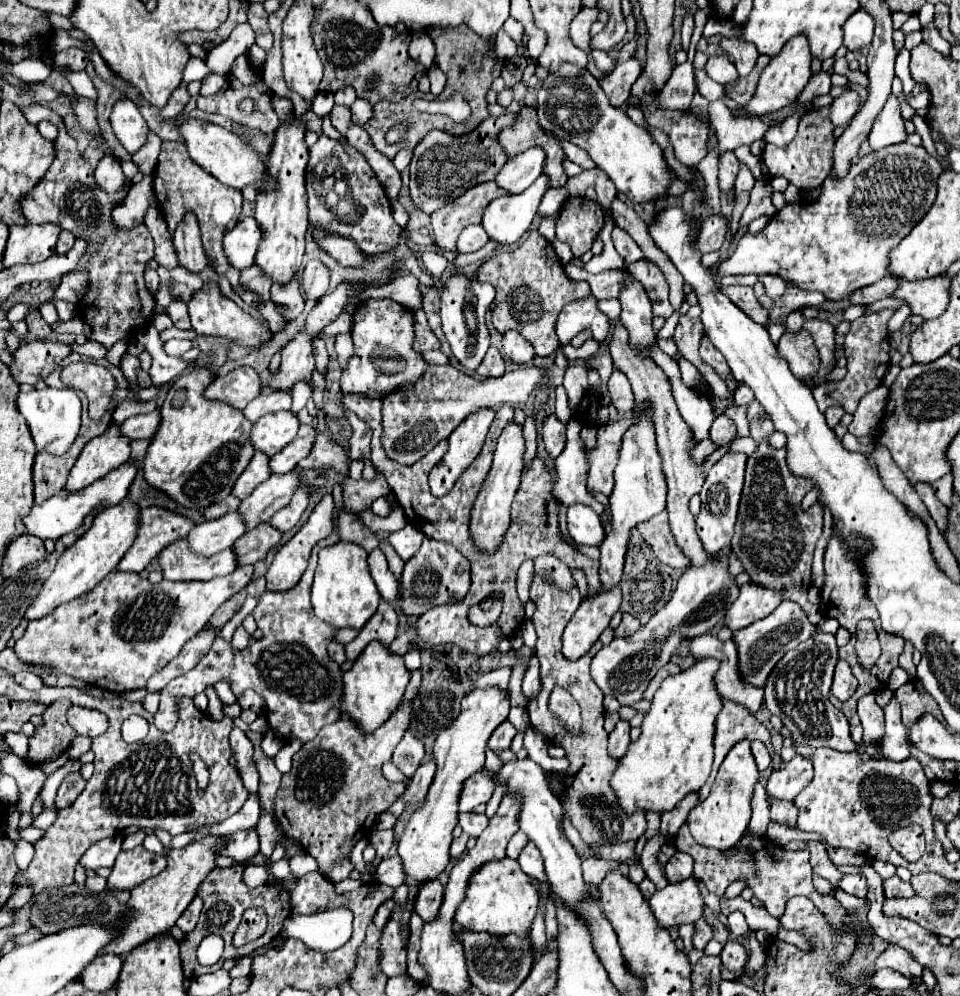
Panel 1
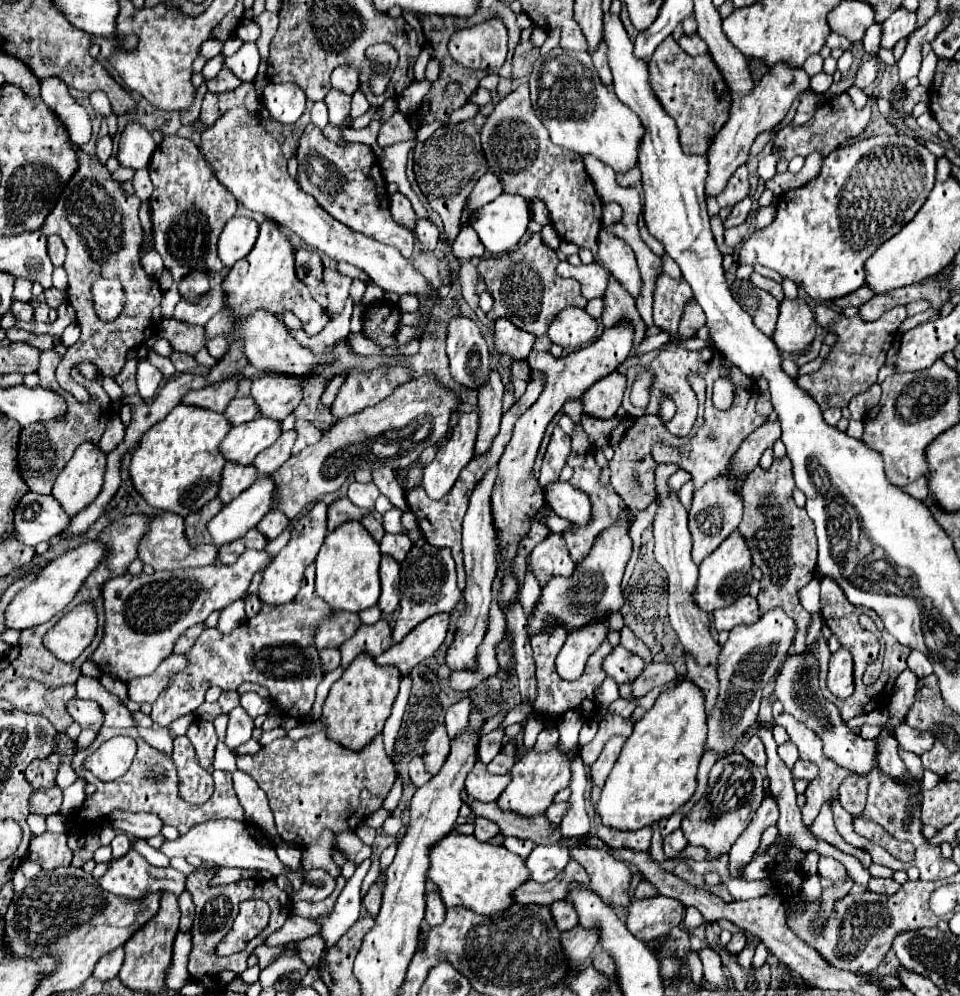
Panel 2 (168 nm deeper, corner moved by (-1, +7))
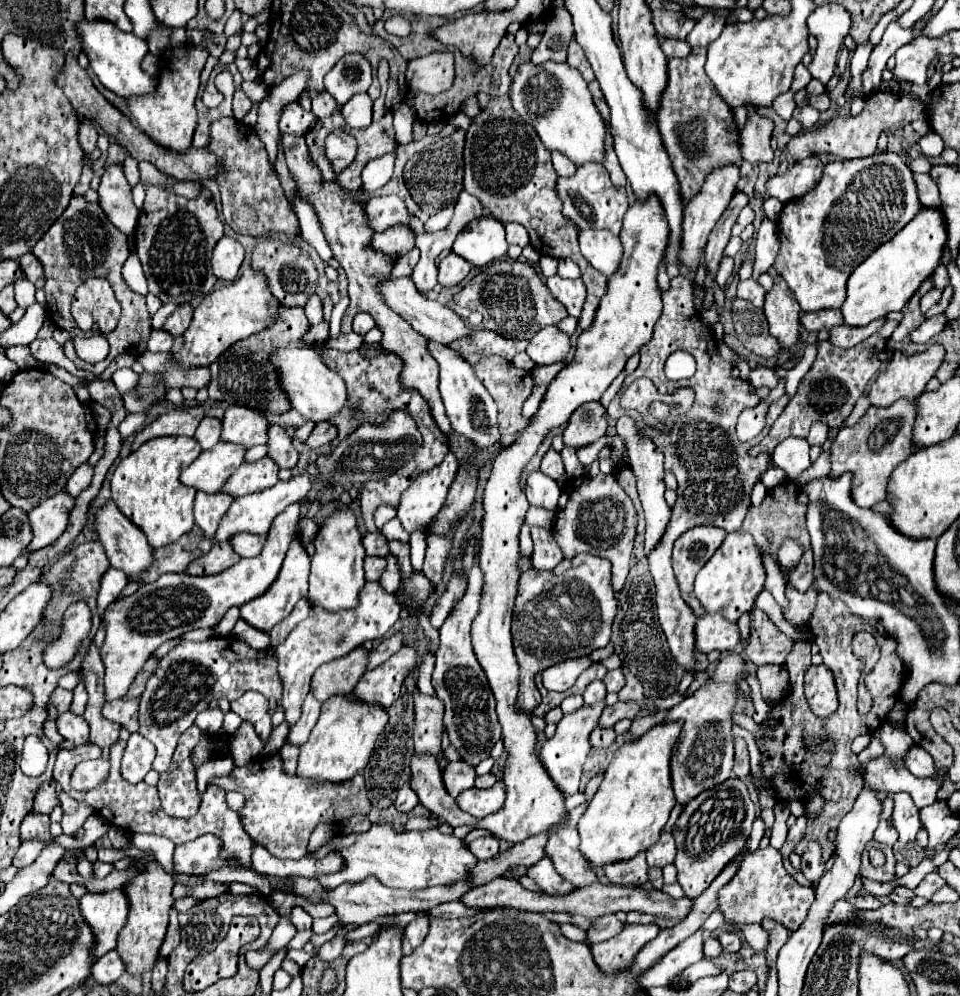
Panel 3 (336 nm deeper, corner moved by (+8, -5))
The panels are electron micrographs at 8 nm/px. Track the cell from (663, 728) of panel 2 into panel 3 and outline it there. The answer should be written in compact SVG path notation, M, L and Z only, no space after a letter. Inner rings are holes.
M660 722L638 740L622 744L604 772L604 780L578 822L580 852L590 866L628 860L658 842L676 804L670 786L670 754L680 738L682 722Z

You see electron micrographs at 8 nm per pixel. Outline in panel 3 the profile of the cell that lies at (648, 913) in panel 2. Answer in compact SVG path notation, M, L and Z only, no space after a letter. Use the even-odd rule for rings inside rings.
M624 924L622 932L606 942L598 942L592 946L594 962L608 974L622 970L632 964L634 956L640 948L656 938L660 928L656 924Z

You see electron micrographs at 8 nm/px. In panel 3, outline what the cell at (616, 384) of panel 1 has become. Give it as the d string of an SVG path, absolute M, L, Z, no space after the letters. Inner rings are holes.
M600 402L582 404L568 420L564 430L564 444L580 448L596 442L606 434L606 408Z

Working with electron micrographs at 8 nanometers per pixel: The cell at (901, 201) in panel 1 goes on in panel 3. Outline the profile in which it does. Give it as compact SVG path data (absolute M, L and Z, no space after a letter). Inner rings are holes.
M876 152L866 158L838 160L824 166L822 180L808 194L784 204L778 222L780 252L772 270L788 284L804 312L840 308L846 300L848 276L862 264L878 246L892 240L922 208L912 170L894 152Z

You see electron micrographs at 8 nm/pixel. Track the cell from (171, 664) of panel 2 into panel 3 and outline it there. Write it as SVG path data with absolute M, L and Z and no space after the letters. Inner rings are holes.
M120 698L114 702L106 702L102 714L104 718L118 722L130 732L138 730L138 698Z

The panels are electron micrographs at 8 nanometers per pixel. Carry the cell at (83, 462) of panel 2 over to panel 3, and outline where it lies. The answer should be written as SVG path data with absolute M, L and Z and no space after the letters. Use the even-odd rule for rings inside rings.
M64 488L58 494L54 494L50 500L30 510L28 516L34 530L34 538L26 550L40 550L52 544L54 540L58 540L68 526L68 518L74 508L74 502L76 498L70 496L68 490Z

